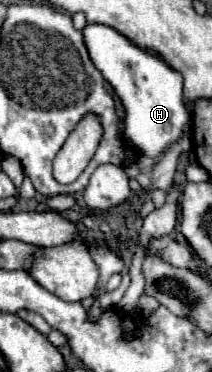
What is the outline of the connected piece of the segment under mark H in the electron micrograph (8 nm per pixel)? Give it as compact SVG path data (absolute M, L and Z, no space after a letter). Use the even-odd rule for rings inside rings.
M88 23L84 29L84 43L88 47L90 59L94 61L96 69L102 73L102 77L114 87L116 95L122 99L126 117L124 117L124 137L128 143L132 143L142 155L148 157L158 157L170 143L176 143L180 135L188 129L190 123L190 113L186 109L184 97L182 97L182 77L178 71L170 69L158 55L152 55L134 43L130 43L124 35L120 35L116 29L108 25L98 25L98 23Z

